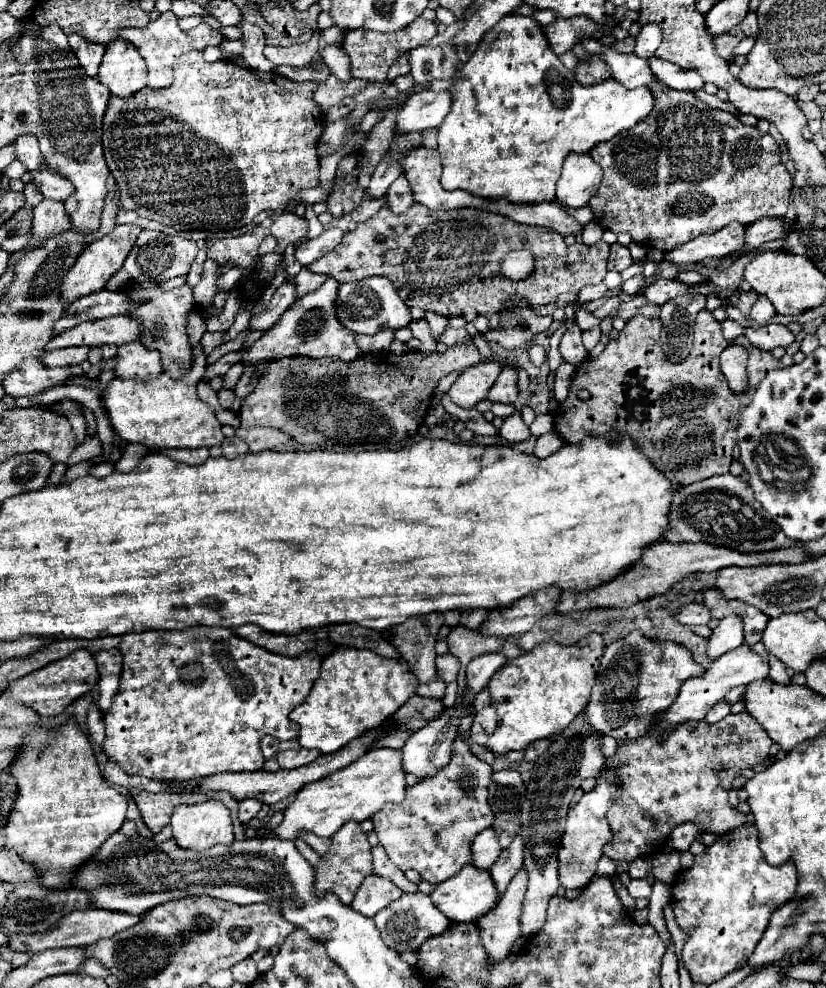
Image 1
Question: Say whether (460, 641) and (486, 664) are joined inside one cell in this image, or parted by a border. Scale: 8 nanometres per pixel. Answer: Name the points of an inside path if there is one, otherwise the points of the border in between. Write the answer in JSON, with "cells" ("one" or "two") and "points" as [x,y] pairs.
{"cells":"two","points":[[465,698],[468,688],[466,668],[468,668],[470,660],[485,653],[501,652]]}

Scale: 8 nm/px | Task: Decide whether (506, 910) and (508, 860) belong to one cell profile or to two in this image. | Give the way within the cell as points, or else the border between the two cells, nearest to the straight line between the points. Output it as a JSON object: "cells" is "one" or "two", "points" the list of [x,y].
{"cells":"two","points":[[499,897],[502,897],[504,895],[506,888],[509,887],[509,883],[513,880],[513,877],[517,875],[517,871],[519,871],[523,865]]}

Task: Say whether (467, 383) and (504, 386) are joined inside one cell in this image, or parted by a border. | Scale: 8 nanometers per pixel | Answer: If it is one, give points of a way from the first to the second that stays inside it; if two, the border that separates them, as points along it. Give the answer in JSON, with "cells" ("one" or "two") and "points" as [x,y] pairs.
{"cells":"two","points":[[487,399],[490,388],[498,379],[503,368]]}

